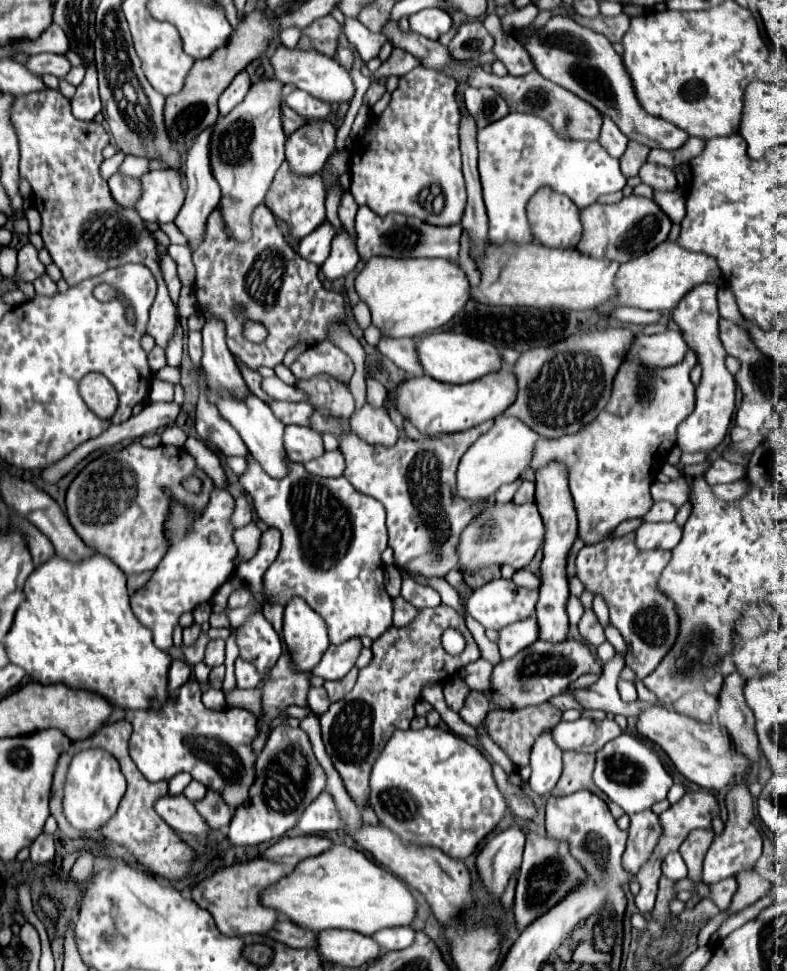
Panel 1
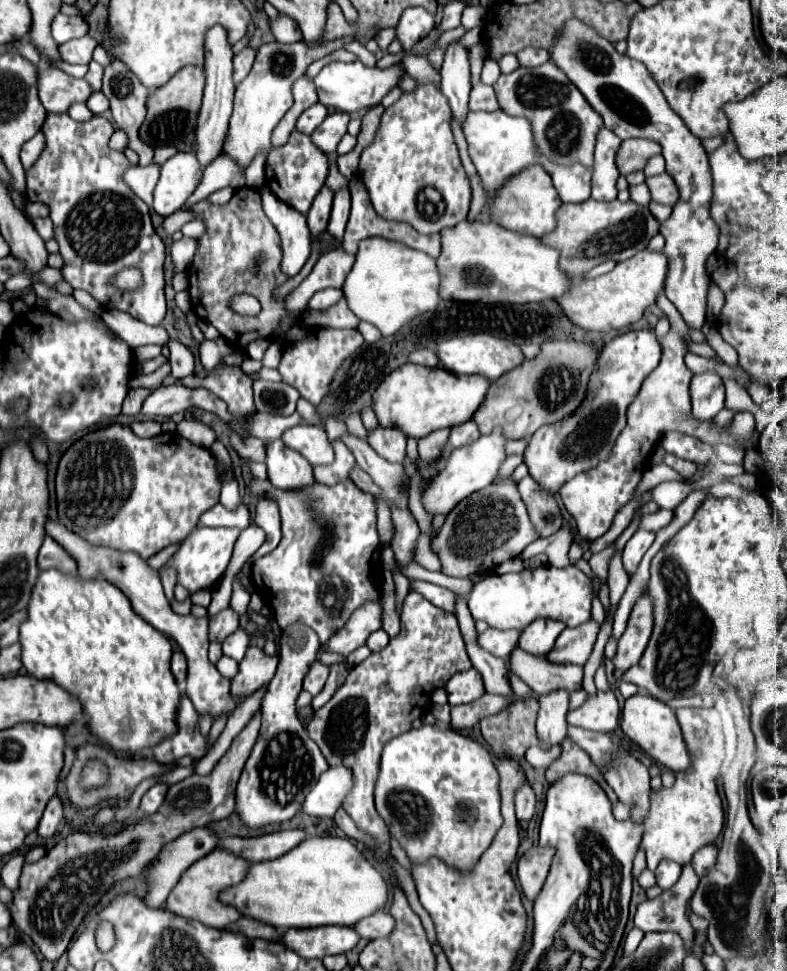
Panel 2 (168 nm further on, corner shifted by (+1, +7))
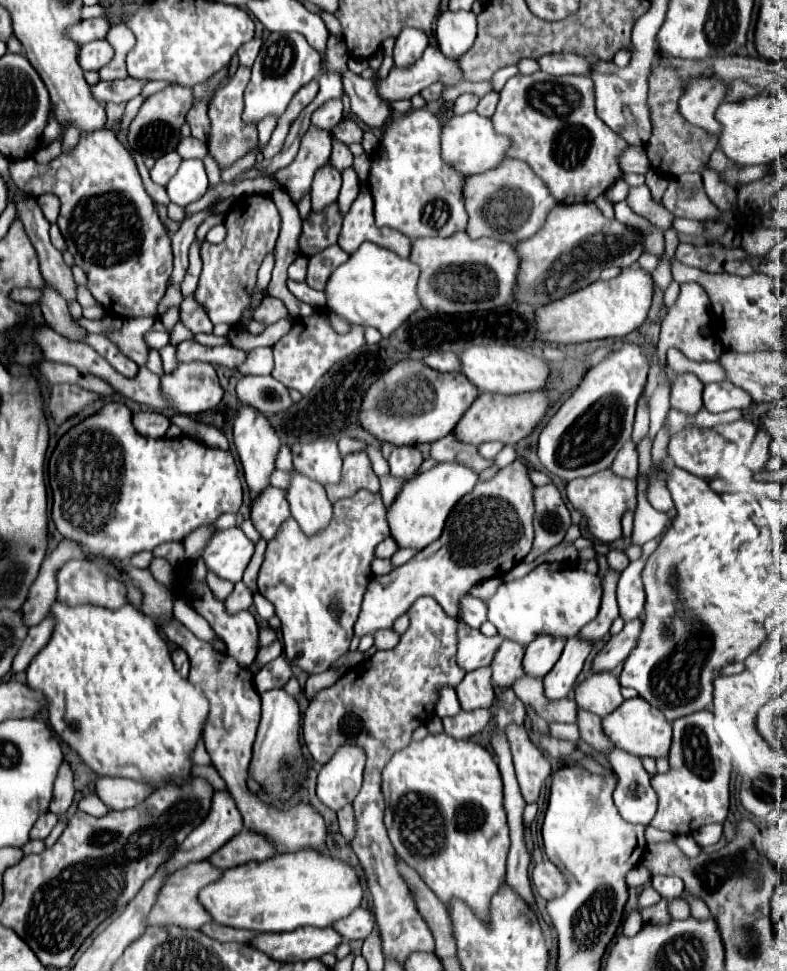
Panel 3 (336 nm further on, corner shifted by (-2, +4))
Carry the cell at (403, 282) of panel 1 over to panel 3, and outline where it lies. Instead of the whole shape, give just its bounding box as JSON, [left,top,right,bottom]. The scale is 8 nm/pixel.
[325,242,421,338]

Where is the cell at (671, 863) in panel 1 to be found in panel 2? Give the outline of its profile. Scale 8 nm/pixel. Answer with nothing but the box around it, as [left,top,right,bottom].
[654,861,682,889]

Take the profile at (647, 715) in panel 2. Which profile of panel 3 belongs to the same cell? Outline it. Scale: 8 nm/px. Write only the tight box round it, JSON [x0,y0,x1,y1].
[603,698,671,758]

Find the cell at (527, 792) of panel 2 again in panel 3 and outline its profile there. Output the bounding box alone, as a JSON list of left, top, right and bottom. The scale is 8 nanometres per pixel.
[507,726,551,804]

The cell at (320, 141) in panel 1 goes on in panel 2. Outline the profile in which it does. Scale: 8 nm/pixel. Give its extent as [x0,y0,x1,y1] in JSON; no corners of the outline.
[312,111,350,155]

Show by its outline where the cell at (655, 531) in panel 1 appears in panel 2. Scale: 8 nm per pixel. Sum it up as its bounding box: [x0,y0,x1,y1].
[624,531,654,577]

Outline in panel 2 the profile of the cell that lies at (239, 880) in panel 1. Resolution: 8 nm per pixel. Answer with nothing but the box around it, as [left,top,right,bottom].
[164,849,250,929]

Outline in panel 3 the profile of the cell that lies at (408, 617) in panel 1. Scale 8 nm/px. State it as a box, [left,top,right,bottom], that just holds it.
[375,630,401,650]

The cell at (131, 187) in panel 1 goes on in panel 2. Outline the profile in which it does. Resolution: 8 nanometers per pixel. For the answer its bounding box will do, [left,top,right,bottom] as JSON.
[124,163,160,205]

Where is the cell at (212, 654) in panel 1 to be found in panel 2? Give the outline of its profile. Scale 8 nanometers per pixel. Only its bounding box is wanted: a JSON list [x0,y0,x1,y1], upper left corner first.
[210,607,240,643]

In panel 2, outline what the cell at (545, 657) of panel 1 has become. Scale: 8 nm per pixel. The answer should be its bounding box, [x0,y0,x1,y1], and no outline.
[546,619,600,665]

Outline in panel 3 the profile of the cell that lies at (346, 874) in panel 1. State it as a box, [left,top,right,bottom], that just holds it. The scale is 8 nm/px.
[199,848,363,932]

